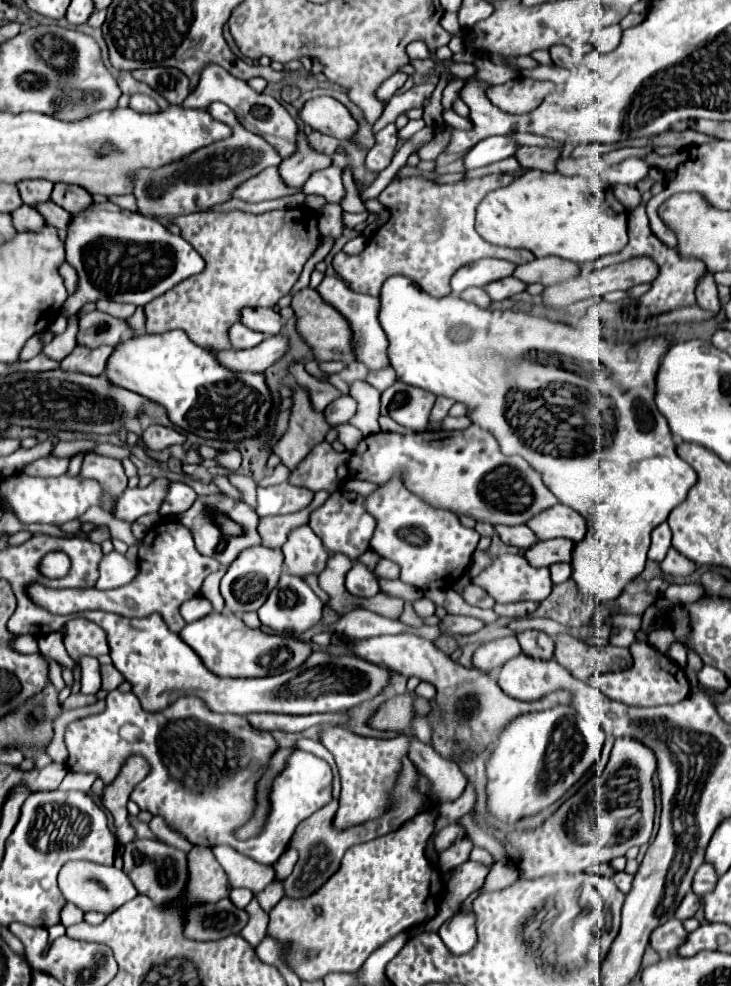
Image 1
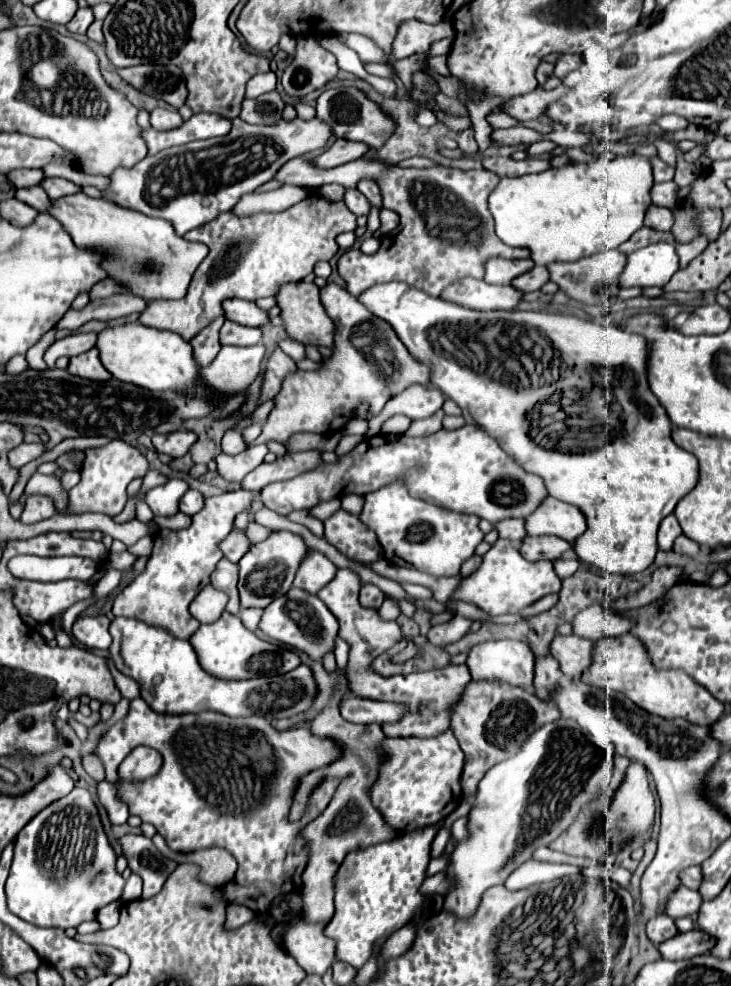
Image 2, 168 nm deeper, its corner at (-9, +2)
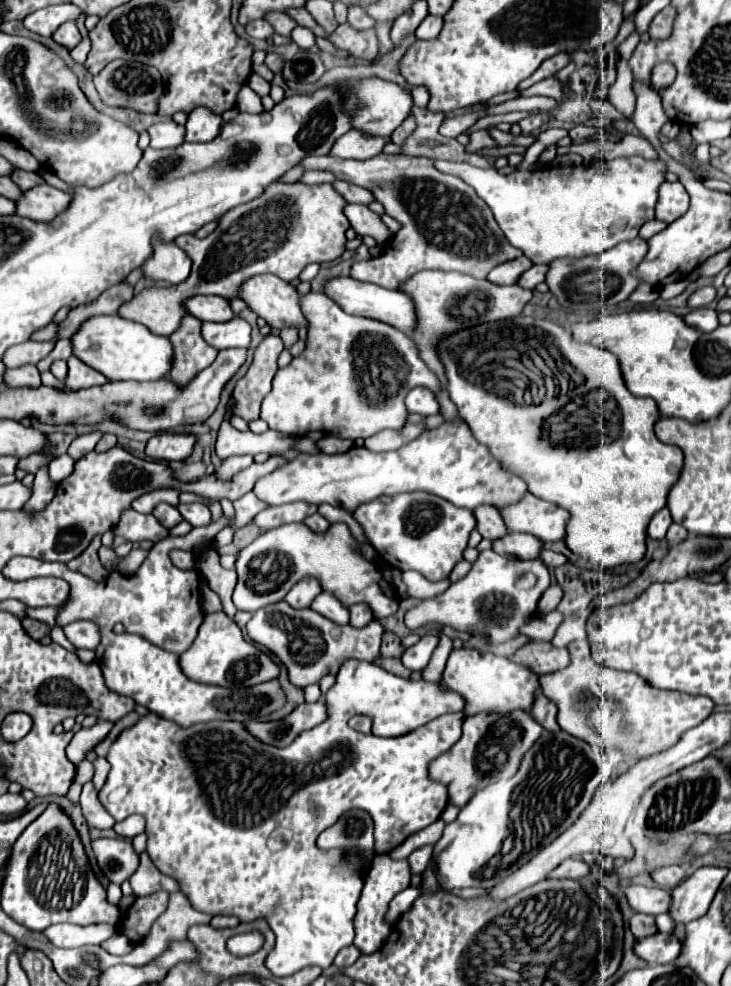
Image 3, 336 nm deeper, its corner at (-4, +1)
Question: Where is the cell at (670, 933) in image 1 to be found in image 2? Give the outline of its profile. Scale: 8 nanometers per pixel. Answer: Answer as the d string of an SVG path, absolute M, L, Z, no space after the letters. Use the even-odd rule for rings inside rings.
M659 914L659 916L655 916L647 922L647 938L653 944L661 944L661 942L665 942L667 938L671 938L675 934L677 934L675 922L665 914Z

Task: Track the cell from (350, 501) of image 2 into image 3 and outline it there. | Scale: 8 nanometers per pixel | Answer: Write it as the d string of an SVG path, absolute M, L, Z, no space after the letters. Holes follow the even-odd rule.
M288 523L258 535L248 547L238 553L236 571L238 583L234 589L234 605L240 611L258 611L260 607L278 603L286 597L290 587L306 575L320 581L324 591L334 593L346 607L354 603L368 603L376 619L390 617L398 611L398 595L384 581L378 567L356 551L356 539L346 523L332 523L328 533L318 535L304 523Z

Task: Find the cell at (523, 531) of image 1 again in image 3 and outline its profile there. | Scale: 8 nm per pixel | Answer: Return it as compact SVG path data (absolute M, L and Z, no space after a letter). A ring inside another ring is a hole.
M478 507L474 511L474 517L478 521L478 531L484 539L496 541L508 533L508 527L504 525L504 519L500 517L500 511L496 507Z

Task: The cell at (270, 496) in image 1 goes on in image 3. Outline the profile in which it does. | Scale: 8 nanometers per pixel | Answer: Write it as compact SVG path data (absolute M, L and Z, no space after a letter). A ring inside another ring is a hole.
M464 421L444 423L436 429L424 431L418 439L402 445L396 451L372 453L364 447L352 447L338 455L308 455L302 453L288 465L276 469L274 473L262 477L254 485L254 493L268 507L306 501L306 503L330 503L348 513L354 513L358 505L374 501L382 495L426 491L438 495L458 507L474 511L480 505L492 505L504 509L528 491L522 477L508 473L486 449L478 443Z

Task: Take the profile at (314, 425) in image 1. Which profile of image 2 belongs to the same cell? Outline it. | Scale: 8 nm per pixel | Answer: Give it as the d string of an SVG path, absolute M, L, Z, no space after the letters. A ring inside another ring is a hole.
M327 282L321 288L321 304L335 322L335 344L331 356L321 362L319 370L295 370L281 382L275 406L267 416L259 444L267 440L285 442L297 432L337 432L355 416L355 410L367 402L367 412L379 416L385 402L401 394L411 384L429 384L429 364L415 360L395 330L381 318L365 310L345 288Z

